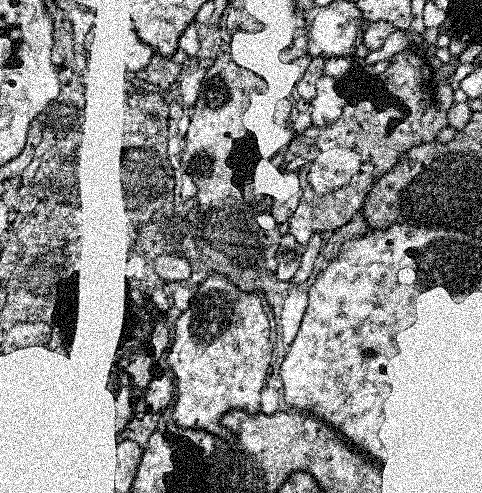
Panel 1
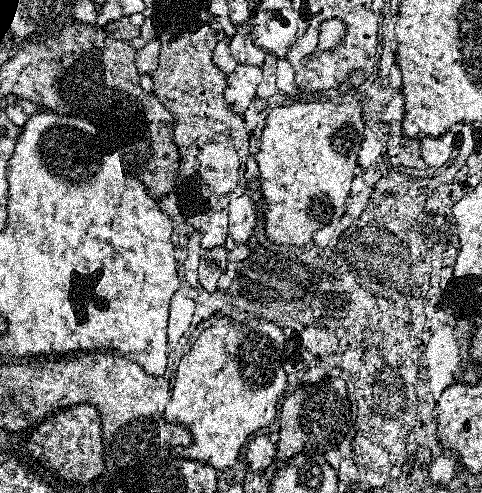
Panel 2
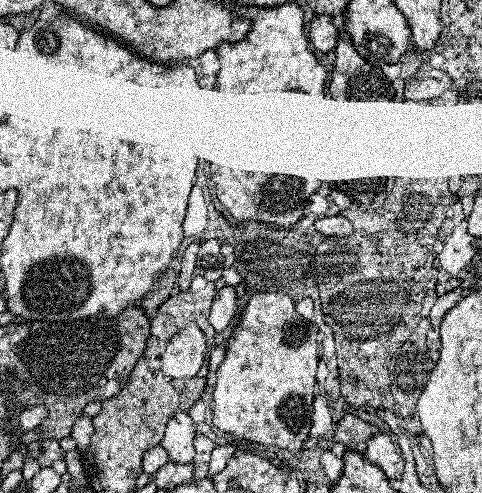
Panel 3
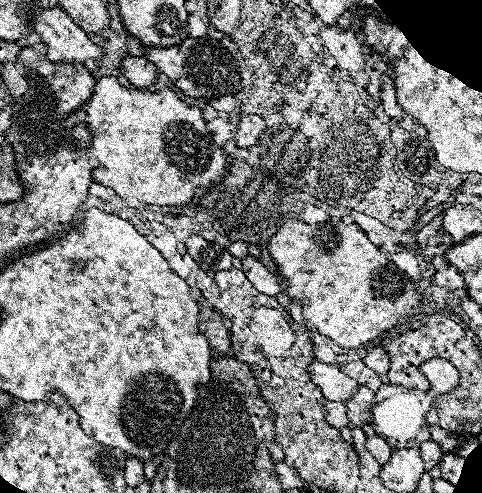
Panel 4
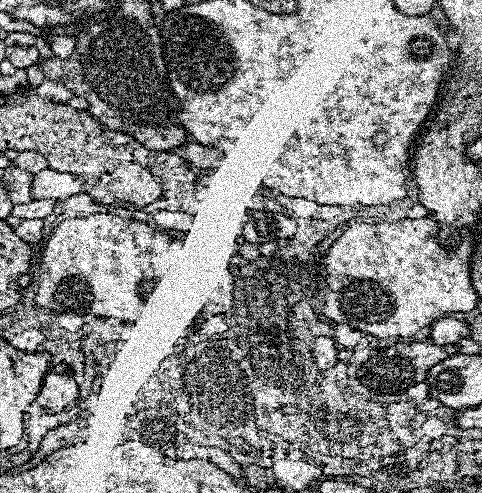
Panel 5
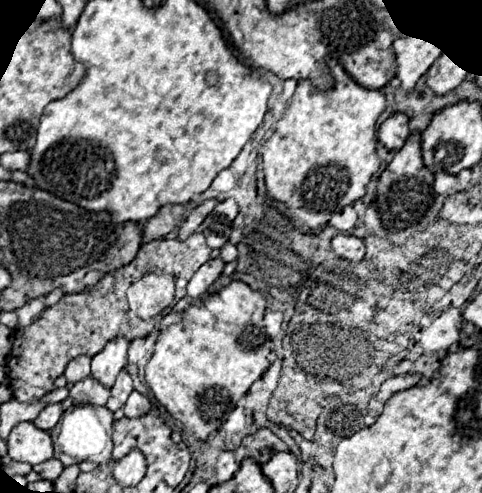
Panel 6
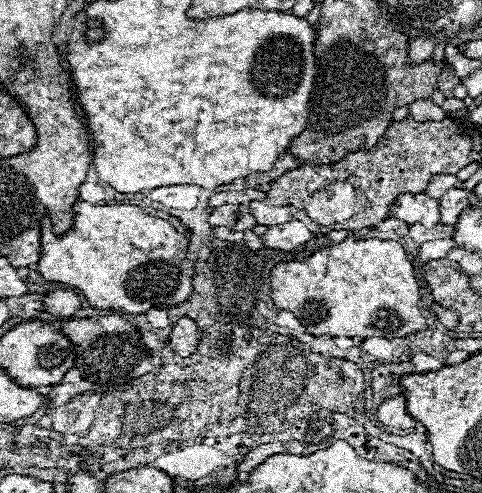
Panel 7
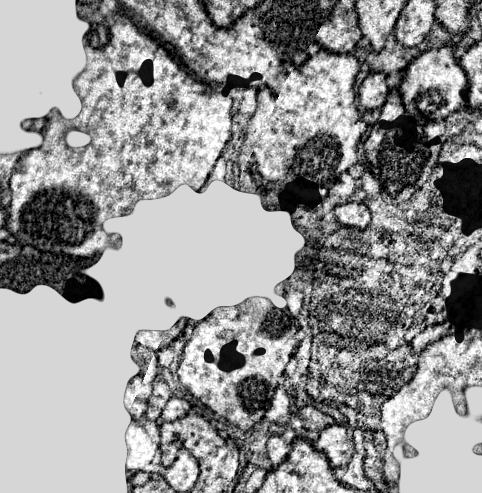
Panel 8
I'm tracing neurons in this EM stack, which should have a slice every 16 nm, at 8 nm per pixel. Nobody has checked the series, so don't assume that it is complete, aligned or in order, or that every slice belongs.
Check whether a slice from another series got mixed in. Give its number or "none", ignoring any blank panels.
none

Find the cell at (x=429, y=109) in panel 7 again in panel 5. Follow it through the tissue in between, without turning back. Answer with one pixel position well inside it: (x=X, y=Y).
(x=49, y=90)

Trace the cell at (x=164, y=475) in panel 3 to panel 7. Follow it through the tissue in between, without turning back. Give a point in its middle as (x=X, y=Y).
(x=452, y=203)

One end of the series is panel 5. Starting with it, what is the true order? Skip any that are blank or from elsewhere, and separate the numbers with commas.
5, 6, 4, 8, 3, 1, 2, 7

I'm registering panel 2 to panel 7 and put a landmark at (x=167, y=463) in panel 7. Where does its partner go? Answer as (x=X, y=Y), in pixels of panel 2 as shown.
(x=439, y=383)

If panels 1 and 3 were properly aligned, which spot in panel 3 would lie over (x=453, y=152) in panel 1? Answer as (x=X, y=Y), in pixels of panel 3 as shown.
(x=80, y=395)

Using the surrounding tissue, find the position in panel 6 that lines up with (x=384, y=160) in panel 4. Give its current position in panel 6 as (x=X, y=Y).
(x=335, y=387)

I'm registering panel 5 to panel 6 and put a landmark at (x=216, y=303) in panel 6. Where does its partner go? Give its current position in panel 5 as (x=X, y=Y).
(x=162, y=244)

